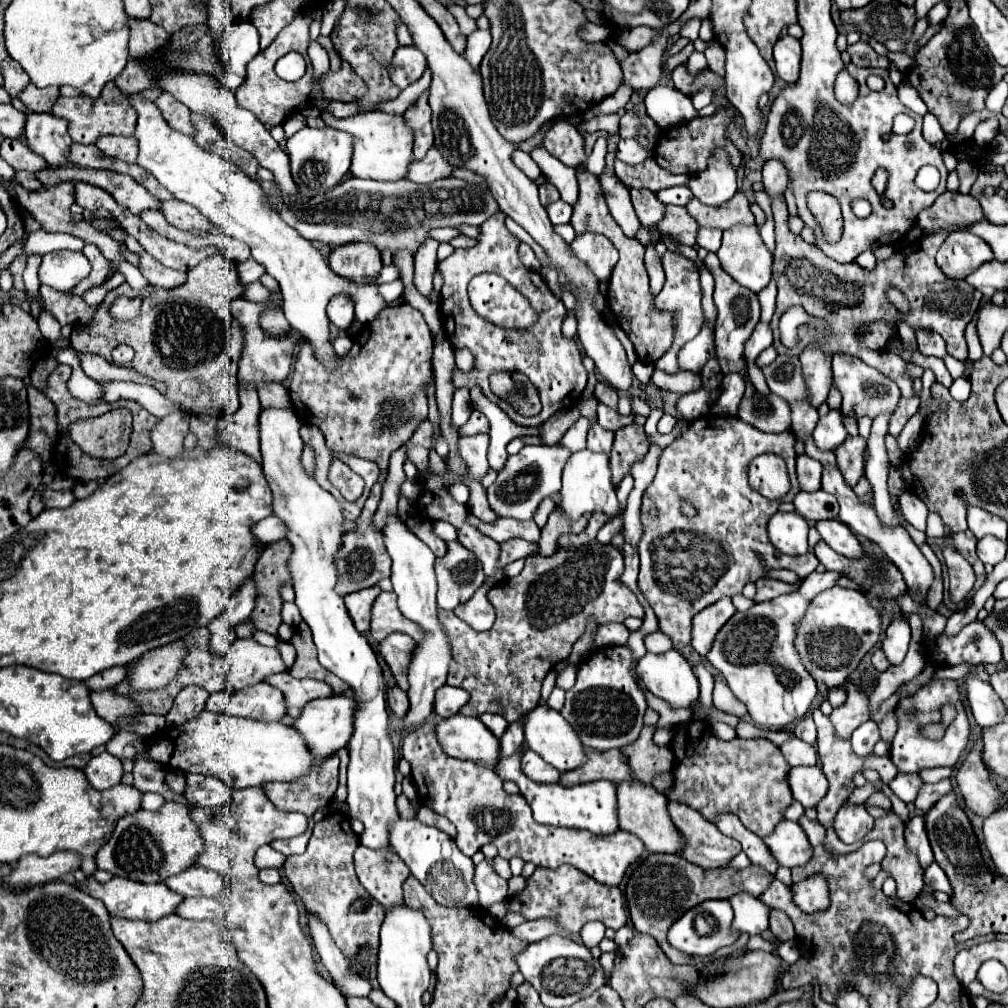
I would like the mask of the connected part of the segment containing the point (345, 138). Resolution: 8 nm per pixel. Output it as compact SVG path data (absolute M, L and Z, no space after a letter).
M306 125L286 141L286 153L290 157L292 179L296 181L298 191L302 195L314 197L318 193L326 193L328 189L336 187L348 173L352 159L352 135L332 127L318 129Z

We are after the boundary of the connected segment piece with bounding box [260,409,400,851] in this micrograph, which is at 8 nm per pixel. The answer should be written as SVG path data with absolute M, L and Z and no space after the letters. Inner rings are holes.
M262 409L260 413L260 447L262 447L262 469L268 479L268 485L272 489L272 509L274 515L280 517L288 529L288 541L292 545L292 555L288 559L288 571L292 575L292 587L296 591L296 605L302 613L302 619L308 623L314 635L314 643L318 647L318 661L344 679L352 691L354 699L358 703L354 713L354 735L348 743L350 751L350 765L348 765L348 809L350 817L356 817L364 823L364 833L360 837L360 843L368 849L384 851L390 847L390 825L392 821L398 821L398 809L396 809L396 795L394 795L394 749L388 733L388 713L386 713L386 701L384 701L384 677L382 667L378 663L376 651L368 643L364 635L352 625L352 617L348 617L348 609L344 605L344 597L334 591L338 583L338 569L334 563L336 549L340 549L340 541L344 537L344 509L340 507L340 501L328 491L324 491L302 467L300 457L304 443L300 439L300 419L292 409Z

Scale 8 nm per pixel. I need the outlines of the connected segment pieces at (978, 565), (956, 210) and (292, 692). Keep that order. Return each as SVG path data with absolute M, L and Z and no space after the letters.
M962 531L962 533L956 533L956 535L950 535L950 537L944 537L942 543L950 543L976 571L976 585L974 585L970 592L970 598L975 593L976 589L986 581L986 571L984 571L984 565L976 554L977 538L970 533L970 531Z
M944 191L932 207L918 215L918 225L922 229L968 229L982 219L986 219L984 211L974 197L958 191Z
M288 673L270 675L266 679L266 683L278 687L284 693L290 717L296 717L300 713L300 709L304 709L304 705L308 701L332 695L332 687L328 683L316 681L316 679L294 679Z

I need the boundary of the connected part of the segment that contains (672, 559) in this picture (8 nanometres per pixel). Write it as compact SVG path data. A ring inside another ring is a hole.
M714 413L694 419L680 439L664 449L658 473L642 495L642 525L646 531L638 545L638 587L652 605L660 631L672 639L672 647L682 655L692 653L692 617L700 613L700 609L716 603L720 597L734 597L736 593L742 593L746 583L758 581L772 569L788 569L804 579L820 563L812 551L800 557L780 553L768 543L766 535L766 523L772 513L778 511L782 497L790 491L784 501L792 501L800 491L796 479L794 435L790 431L764 433L740 419L726 419L730 417ZM788 473L792 475L792 489ZM682 497L688 497L698 507L696 519L688 519L680 513ZM650 509L658 509L656 519L648 517ZM664 539L668 539L668 545L656 545L656 541Z

